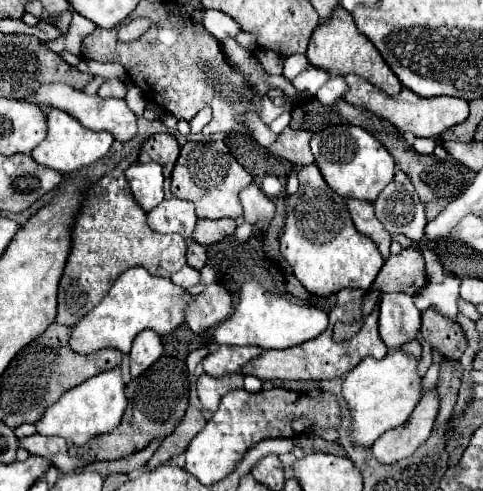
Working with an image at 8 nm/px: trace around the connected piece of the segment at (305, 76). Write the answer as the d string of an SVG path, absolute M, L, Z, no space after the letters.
M308 68L306 72L298 74L298 76L292 80L292 84L294 84L294 88L296 88L298 92L308 92L310 96L314 96L314 94L318 92L318 88L320 88L328 78L330 78L330 74L318 70L318 68Z

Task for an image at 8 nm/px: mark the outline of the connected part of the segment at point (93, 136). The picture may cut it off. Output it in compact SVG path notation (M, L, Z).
M50 110L48 112L48 134L32 150L32 158L42 166L54 168L60 174L68 174L68 172L76 172L80 168L86 168L86 166L102 160L108 154L112 142L114 142L112 134L108 134L108 132L92 132L92 130L80 126L76 122L76 118L72 118L70 114L64 114L62 110Z

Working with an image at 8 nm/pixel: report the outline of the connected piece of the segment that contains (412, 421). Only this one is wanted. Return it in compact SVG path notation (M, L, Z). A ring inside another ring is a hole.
M432 390L418 402L412 416L404 426L400 426L400 430L388 430L388 434L382 434L374 442L372 454L376 456L376 460L382 464L392 464L412 456L428 440L436 412L438 398L436 392Z

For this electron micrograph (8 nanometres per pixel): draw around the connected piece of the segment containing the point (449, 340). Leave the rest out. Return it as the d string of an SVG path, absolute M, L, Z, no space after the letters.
M436 310L422 312L422 338L430 344L432 350L438 350L442 358L458 360L466 348L466 338L460 326Z

